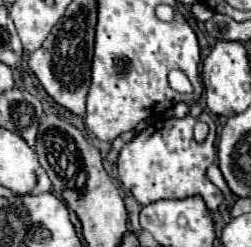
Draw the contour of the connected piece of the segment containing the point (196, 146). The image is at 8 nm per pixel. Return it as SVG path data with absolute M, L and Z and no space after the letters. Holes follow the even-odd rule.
M203 112L199 118L193 118L193 116L165 118L137 132L137 136L131 142L127 142L119 152L117 172L123 186L143 206L163 198L183 200L191 196L201 196L207 204L209 214L213 216L219 204L223 202L223 192L215 184L211 184L205 176L207 166L213 162L215 162L215 124L211 116ZM197 120L203 120L209 124L209 134L205 142L197 142L193 138L193 126Z

